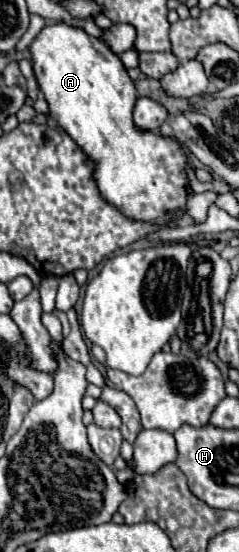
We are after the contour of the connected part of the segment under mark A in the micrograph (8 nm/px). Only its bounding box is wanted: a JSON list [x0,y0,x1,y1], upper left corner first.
[29,22,189,224]

